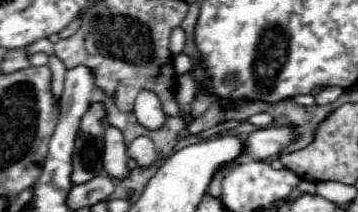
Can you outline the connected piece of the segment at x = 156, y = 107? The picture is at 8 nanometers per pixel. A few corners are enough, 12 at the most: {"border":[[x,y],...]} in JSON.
{"border":[[140,91],[134,105],[138,123],[148,129],[164,125],[158,95]]}

